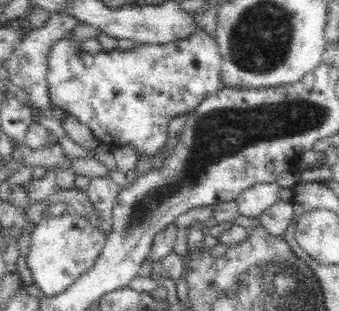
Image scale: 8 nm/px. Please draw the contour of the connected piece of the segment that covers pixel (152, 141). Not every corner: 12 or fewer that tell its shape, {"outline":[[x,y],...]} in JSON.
{"outline":[[218,41],[49,47],[53,105],[111,149],[161,151],[222,88]]}

